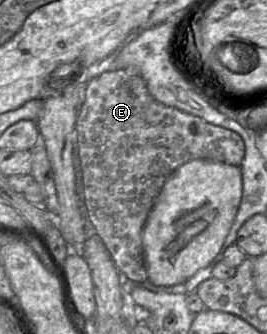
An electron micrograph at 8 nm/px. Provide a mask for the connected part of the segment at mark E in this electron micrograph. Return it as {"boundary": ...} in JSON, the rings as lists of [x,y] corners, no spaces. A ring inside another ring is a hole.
{"boundary":[[[137,69],[103,71],[90,80],[75,129],[82,169],[84,202],[90,221],[119,272],[134,282],[148,280],[142,229],[170,174],[184,163],[196,159],[240,166],[245,154],[243,139],[236,132],[212,125],[200,117],[158,102],[150,94]]]}

